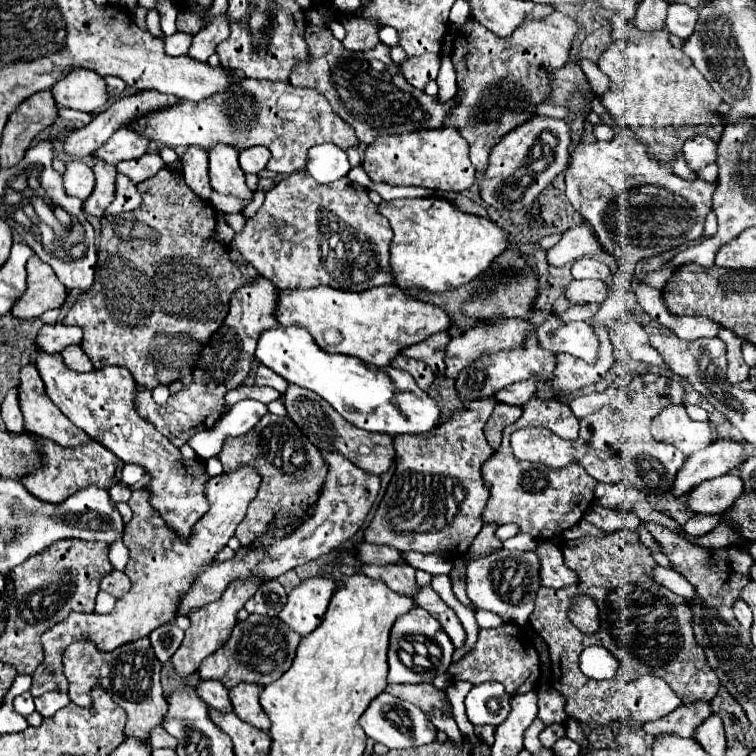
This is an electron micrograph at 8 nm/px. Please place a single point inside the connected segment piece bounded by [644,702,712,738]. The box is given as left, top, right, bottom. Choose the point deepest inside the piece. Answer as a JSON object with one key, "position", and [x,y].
{"position":[684,720]}

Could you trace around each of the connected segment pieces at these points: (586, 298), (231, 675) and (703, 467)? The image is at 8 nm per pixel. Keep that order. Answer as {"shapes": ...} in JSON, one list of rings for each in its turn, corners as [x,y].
{"shapes":[[[[574,280],[566,290],[566,298],[572,304],[602,304],[606,300],[606,294],[610,292],[610,288],[606,286],[606,282],[600,280]]],[[[250,614],[248,620],[238,622],[232,630],[230,640],[210,654],[198,668],[202,680],[220,680],[226,688],[234,688],[238,682],[254,682],[268,686],[272,684],[292,660],[298,648],[300,636],[284,626],[278,618],[266,618],[260,614]]],[[[718,438],[712,446],[700,450],[698,454],[692,454],[686,460],[682,470],[678,470],[678,478],[674,480],[670,492],[682,496],[704,480],[728,474],[730,470],[738,468],[738,464],[742,464],[744,460],[746,460],[746,450],[742,442],[730,438]]]]}

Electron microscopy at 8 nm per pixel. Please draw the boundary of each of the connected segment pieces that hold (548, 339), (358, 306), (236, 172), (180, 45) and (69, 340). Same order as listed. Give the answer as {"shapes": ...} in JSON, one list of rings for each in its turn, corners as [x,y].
{"shapes":[[[[550,316],[538,330],[538,344],[554,354],[566,352],[594,364],[600,350],[600,340],[588,322],[564,324],[558,316]]],[[[396,284],[376,286],[364,292],[344,292],[328,286],[308,290],[282,290],[276,318],[282,326],[302,324],[326,352],[358,356],[374,366],[390,366],[404,348],[450,328],[450,316],[432,302],[406,294]]],[[[220,144],[208,150],[210,156],[210,184],[220,194],[234,194],[244,200],[252,200],[252,190],[246,188],[244,172],[238,164],[238,150],[234,146]]],[[[176,32],[174,36],[170,38],[164,38],[164,44],[166,44],[166,54],[174,54],[174,56],[182,56],[188,52],[190,48],[190,42],[192,42],[192,34],[186,34],[186,32]]],[[[46,324],[36,338],[36,346],[46,350],[46,352],[60,352],[70,344],[80,344],[82,342],[82,330],[78,326],[68,326],[68,324]]]]}

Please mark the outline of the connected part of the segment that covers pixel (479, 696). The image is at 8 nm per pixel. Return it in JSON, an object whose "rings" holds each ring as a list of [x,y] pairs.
{"rings":[[[500,682],[474,686],[466,696],[466,714],[472,724],[498,726],[510,712],[510,696]]]}

